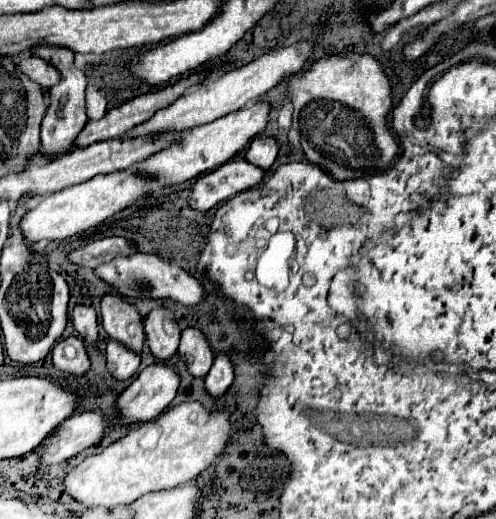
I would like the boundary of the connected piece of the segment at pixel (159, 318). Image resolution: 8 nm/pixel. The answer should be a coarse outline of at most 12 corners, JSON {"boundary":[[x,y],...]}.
{"boundary":[[170,309],[144,319],[150,351],[166,361],[176,353],[180,329]]}

